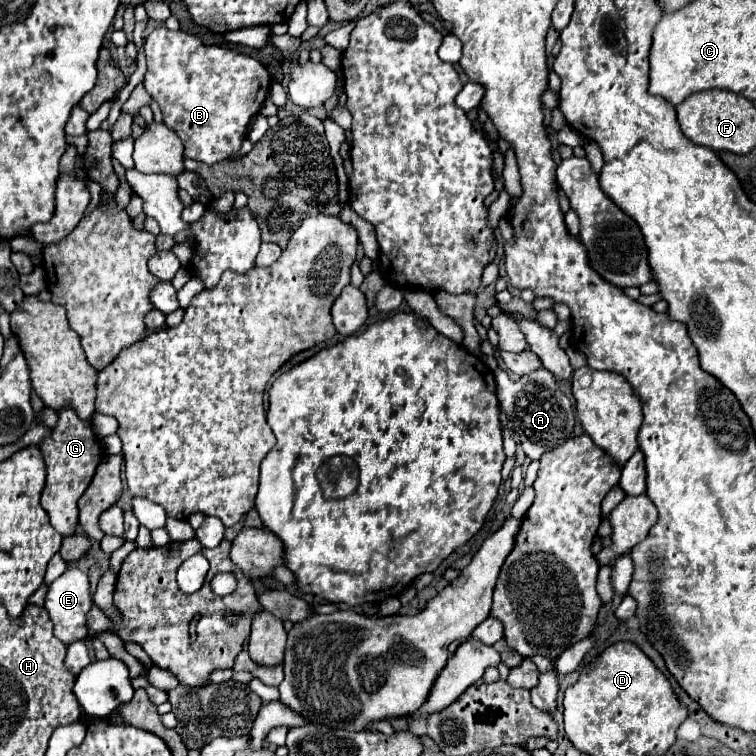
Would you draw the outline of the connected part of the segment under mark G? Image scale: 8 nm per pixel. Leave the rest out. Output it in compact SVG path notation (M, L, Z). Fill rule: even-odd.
M61 408L57 414L59 414L57 426L51 428L51 434L39 442L39 450L43 452L47 464L47 480L41 494L41 504L49 514L51 526L61 536L71 536L79 520L77 500L87 490L97 464L101 462L103 450L89 420L79 420L73 408Z

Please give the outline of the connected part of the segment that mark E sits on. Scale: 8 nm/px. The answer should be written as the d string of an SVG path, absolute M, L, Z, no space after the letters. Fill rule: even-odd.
M77 566L67 568L47 590L45 596L45 610L49 612L49 618L55 626L55 636L63 640L63 644L73 644L77 640L87 638L87 612L93 606L91 590L89 590L89 576L79 570Z

